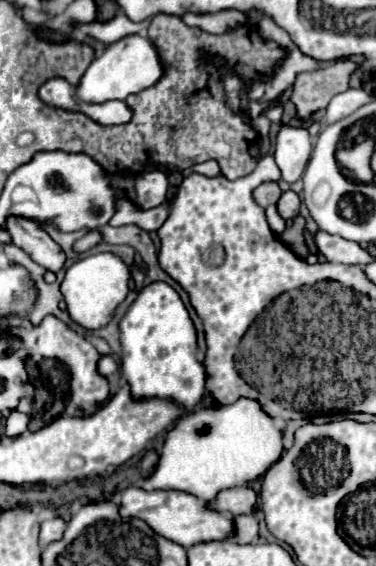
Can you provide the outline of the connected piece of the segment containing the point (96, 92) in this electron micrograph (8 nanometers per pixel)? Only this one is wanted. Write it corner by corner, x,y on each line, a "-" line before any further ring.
130,34
108,46
106,52
88,66
80,84
74,88
74,94
82,102
92,102
92,104
100,104
108,100
124,100
130,94
136,94
160,82
164,72
166,72
164,64
160,62
158,50
152,46
152,40
148,36

